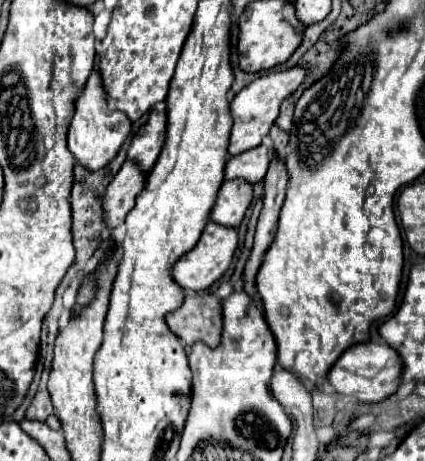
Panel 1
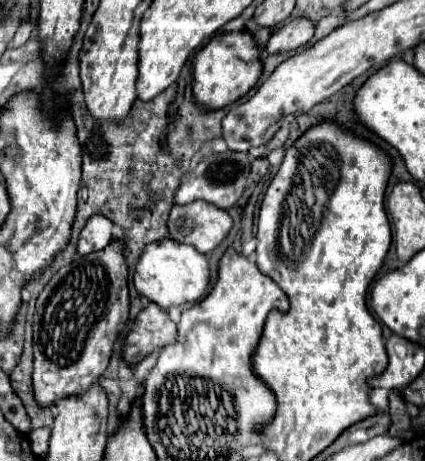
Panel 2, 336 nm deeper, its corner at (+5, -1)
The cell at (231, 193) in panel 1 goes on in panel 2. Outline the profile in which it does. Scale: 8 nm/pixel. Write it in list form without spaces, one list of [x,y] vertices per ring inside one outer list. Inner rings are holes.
[[[201,201],[175,205],[167,221],[169,237],[173,241],[193,245],[203,255],[213,251],[227,237],[231,227],[233,219],[227,211]]]

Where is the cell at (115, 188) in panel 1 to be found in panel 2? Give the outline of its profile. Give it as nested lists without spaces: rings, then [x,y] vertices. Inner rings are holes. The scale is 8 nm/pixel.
[[[93,215],[79,235],[77,253],[89,255],[93,251],[101,251],[105,249],[105,245],[111,243],[111,239],[113,239],[113,223],[103,215]]]

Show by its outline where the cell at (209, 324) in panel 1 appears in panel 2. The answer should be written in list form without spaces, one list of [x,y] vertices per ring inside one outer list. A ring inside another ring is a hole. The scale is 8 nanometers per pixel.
[[[149,303],[133,321],[125,337],[125,361],[129,367],[135,367],[157,347],[165,347],[177,341],[177,325],[169,319],[167,311]]]

